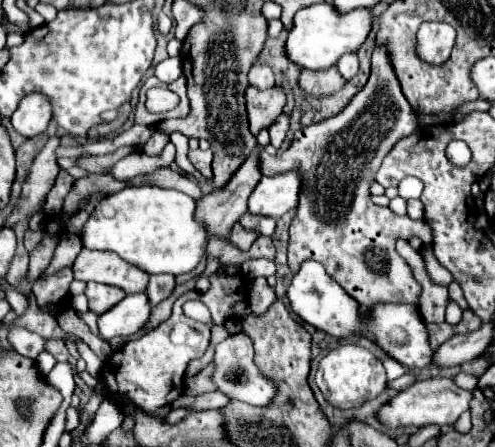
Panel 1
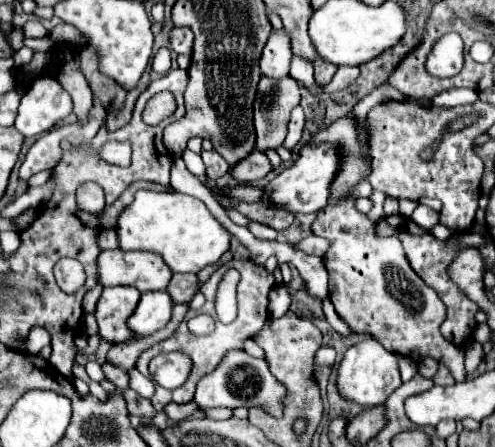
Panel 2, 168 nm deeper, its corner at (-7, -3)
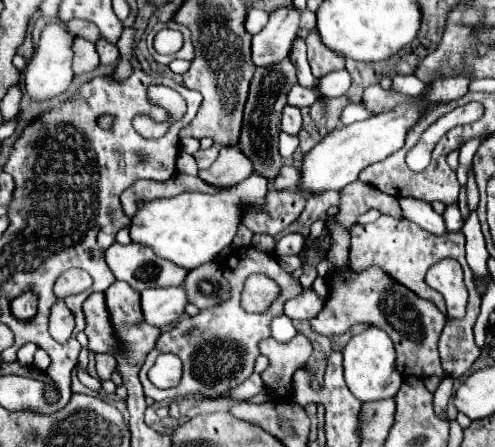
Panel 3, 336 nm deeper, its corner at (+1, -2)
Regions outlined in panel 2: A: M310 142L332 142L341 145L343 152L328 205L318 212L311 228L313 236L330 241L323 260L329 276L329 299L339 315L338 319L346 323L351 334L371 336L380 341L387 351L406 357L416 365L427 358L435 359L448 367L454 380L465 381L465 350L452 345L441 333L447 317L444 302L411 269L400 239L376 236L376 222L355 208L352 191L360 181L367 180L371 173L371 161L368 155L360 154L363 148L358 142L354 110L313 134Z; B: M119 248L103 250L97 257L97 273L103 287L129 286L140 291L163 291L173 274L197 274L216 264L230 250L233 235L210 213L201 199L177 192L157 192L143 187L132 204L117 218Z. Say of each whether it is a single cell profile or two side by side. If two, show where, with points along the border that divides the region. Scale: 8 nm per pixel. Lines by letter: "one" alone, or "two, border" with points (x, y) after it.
A: one
B: two, border (118, 248), (157, 252), (173, 273)

